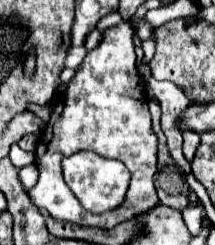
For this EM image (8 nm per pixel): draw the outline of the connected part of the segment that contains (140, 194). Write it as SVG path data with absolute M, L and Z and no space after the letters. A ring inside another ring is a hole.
M119 21L103 33L103 41L99 43L99 47L89 51L83 63L79 65L77 75L69 81L65 89L65 100L54 107L47 127L39 137L39 179L27 191L27 195L37 209L47 211L47 215L57 221L75 223L81 227L113 229L115 225L133 219L133 215L159 205L155 193L157 135L151 127L151 113L145 97L145 81L137 71L137 55L131 37L133 31L129 21ZM83 149L97 151L99 155L111 159L119 159L129 169L131 185L121 207L107 213L91 215L81 207L79 199L67 187L61 173L61 159Z

